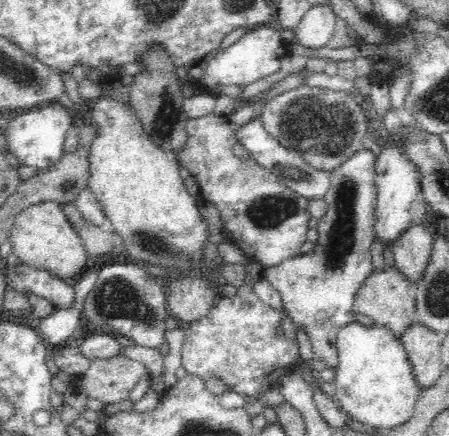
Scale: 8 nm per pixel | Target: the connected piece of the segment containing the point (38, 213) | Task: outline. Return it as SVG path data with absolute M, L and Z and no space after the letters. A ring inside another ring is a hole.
M42 201L26 207L16 218L9 238L13 254L28 263L48 269L65 279L84 270L90 256L84 245L81 231L66 216L62 204L56 201Z

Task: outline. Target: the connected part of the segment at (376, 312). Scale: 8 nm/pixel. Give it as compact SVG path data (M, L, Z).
M385 267L382 272L372 272L356 296L356 309L374 319L375 326L385 328L395 338L402 339L410 326L416 325L416 299L409 284L395 267Z

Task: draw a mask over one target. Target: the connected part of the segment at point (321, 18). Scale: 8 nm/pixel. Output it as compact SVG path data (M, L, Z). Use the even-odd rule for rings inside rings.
M314 6L295 29L295 39L308 48L322 48L335 33L336 15L332 8Z

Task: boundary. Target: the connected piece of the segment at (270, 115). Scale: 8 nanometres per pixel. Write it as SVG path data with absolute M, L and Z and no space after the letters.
M302 85L273 96L258 118L265 131L284 148L298 151L313 168L331 171L354 149L363 147L368 127L361 105L348 92Z

